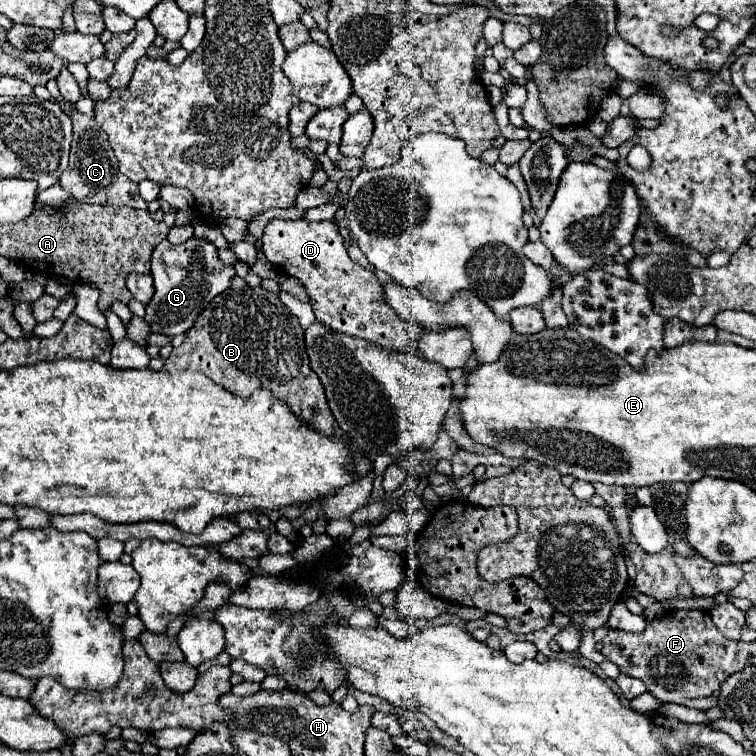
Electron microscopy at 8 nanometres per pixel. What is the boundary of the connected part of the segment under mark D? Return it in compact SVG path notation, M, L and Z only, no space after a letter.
M271 221L263 231L263 253L281 273L295 277L303 283L305 291L313 299L313 311L315 311L317 321L331 327L333 331L345 333L349 337L367 339L369 343L375 343L377 347L385 351L413 351L415 341L419 339L421 333L425 333L421 325L403 321L401 317L395 317L395 313L391 313L391 307L383 301L383 287L377 281L377 277L349 259L343 237L339 235L339 227L335 225L335 221L317 221L317 223Z

